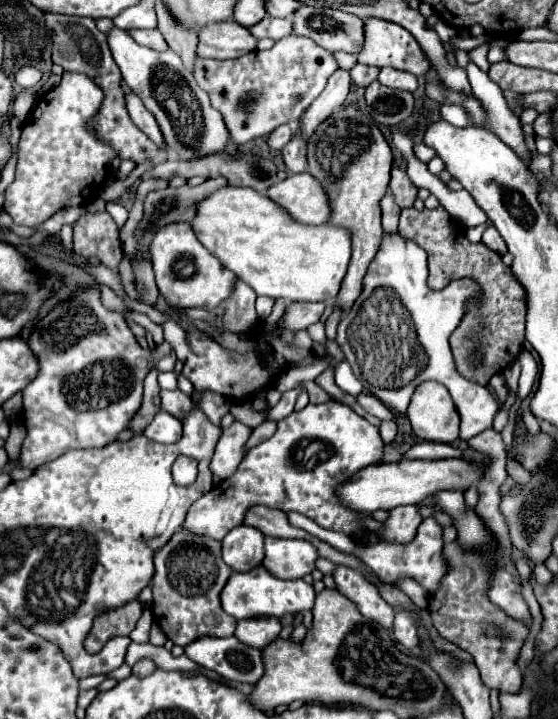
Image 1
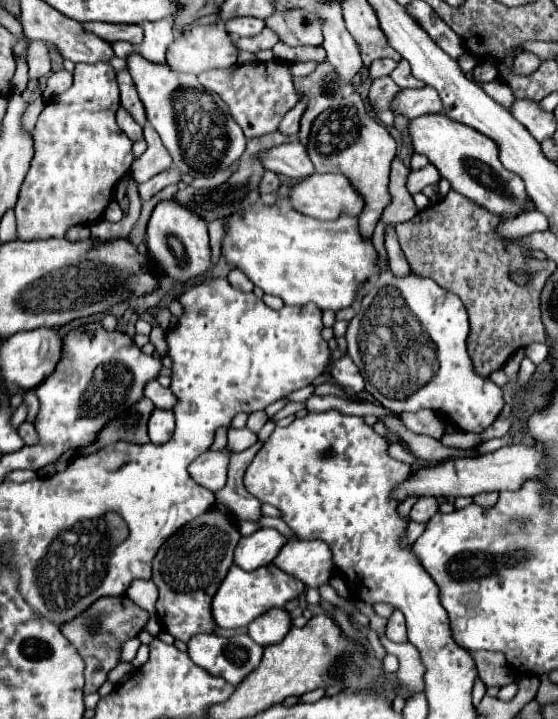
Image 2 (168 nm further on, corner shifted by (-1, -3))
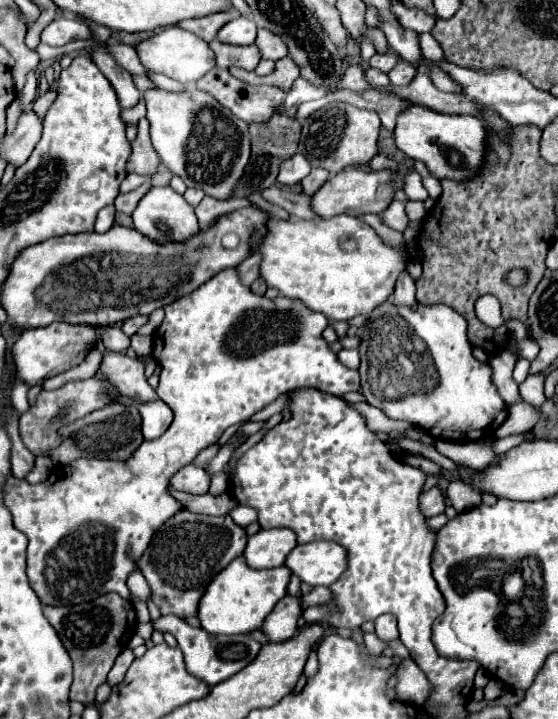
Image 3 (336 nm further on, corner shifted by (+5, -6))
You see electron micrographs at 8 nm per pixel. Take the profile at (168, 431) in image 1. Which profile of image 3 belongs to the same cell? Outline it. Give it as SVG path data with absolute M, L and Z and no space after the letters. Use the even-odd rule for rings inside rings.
M162 400L140 404L138 410L140 410L140 416L142 416L142 434L144 434L146 440L162 436L174 420L174 412Z

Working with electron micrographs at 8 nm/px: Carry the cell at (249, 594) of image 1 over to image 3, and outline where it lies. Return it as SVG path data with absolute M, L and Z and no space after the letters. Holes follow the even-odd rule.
M238 556L228 564L228 568L220 570L208 584L208 590L204 590L196 612L200 626L208 634L248 634L252 630L260 630L276 602L286 596L290 574L292 572L286 566L270 570L248 568L244 556Z

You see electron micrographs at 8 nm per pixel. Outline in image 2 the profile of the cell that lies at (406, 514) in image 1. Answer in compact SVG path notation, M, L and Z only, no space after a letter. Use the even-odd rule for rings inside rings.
M424 497L424 499L418 499L410 511L410 521L416 521L416 523L426 523L430 521L430 517L438 513L438 499L434 497Z

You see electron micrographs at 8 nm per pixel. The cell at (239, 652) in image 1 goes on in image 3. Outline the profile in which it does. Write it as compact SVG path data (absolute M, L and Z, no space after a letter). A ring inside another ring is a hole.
M162 616L160 620L152 622L156 630L162 630L162 632L172 632L178 640L178 646L180 650L184 652L184 660L186 660L186 668L190 674L194 674L196 678L204 680L208 686L216 686L224 680L228 680L230 676L234 676L236 672L240 672L242 668L246 668L258 654L260 650L260 642L248 638L248 636L212 636L208 634L206 630L202 628L192 628L188 626L182 618L178 616Z

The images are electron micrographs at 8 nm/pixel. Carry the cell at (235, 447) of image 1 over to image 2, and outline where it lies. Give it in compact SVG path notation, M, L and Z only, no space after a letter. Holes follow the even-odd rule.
M222 449L222 451L206 451L202 453L194 465L188 467L190 475L194 481L198 481L198 485L210 489L210 491L218 491L222 489L222 485L226 485L226 475L228 475L228 465L230 465L230 451Z

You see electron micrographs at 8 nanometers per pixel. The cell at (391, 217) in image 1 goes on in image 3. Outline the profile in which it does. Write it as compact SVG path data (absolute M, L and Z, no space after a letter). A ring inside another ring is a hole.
M402 274L396 282L396 292L392 296L392 302L396 306L408 306L412 310L418 308L418 300L416 300L416 286L414 280L410 278L410 274Z

